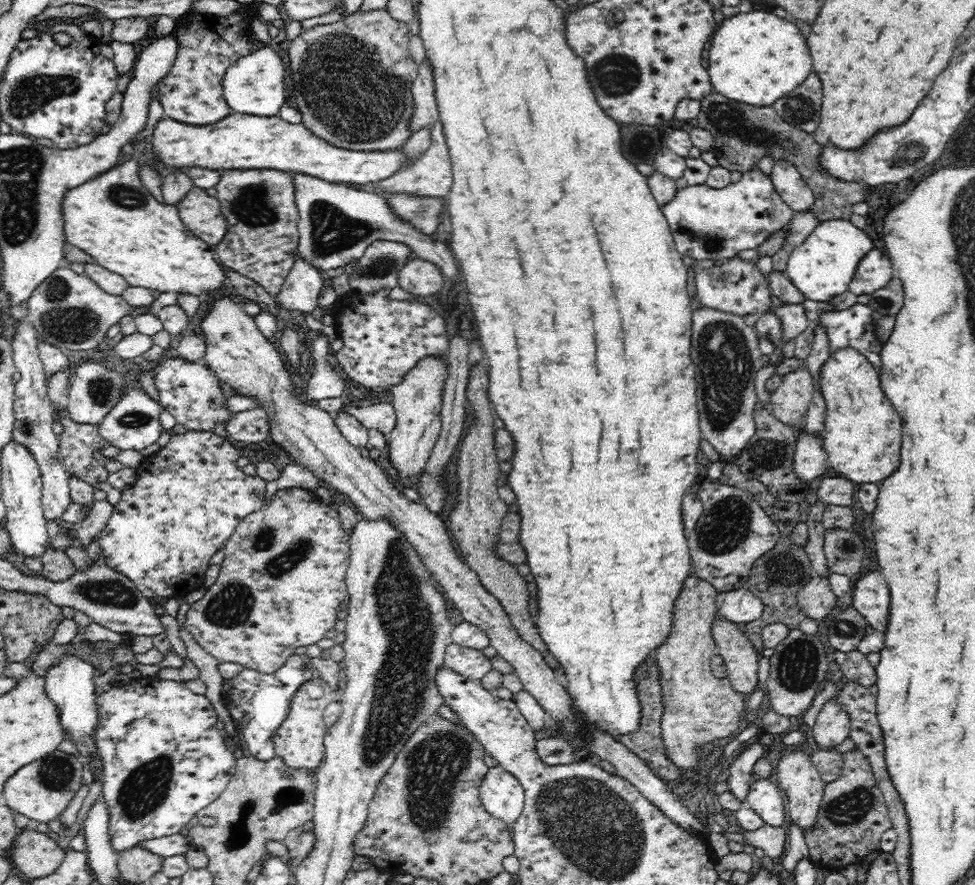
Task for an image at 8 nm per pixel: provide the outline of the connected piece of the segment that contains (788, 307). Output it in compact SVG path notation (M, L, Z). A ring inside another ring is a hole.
M776 303L774 308L770 310L778 317L782 326L782 334L779 343L775 346L774 352L769 355L768 365L776 364L782 356L783 346L788 340L795 338L804 333L809 326L809 320L804 314L804 307L800 304Z

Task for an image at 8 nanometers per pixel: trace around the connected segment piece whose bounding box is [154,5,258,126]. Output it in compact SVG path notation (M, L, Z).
M240 5L235 12L228 16L212 16L212 14L194 13L181 19L175 30L175 39L178 40L178 56L172 70L166 74L155 86L154 96L164 107L164 117L182 122L184 125L207 126L230 117L233 111L224 99L223 79L227 68L235 64L240 58L248 56L255 50L256 38L250 31L250 18L258 13L258 7Z

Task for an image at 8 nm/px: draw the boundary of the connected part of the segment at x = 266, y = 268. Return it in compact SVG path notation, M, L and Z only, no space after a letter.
M276 169L222 170L221 180L216 184L215 198L220 201L221 210L227 220L227 231L222 241L210 246L222 266L247 276L265 288L271 296L280 292L292 265L293 252L299 244L299 212L295 199L293 176Z

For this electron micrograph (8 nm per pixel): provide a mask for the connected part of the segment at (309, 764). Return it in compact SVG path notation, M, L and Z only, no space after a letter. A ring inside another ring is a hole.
M322 678L308 680L294 693L288 716L274 733L274 750L290 768L312 771L325 757L324 737L327 726L324 722L325 708L338 699L338 693Z

